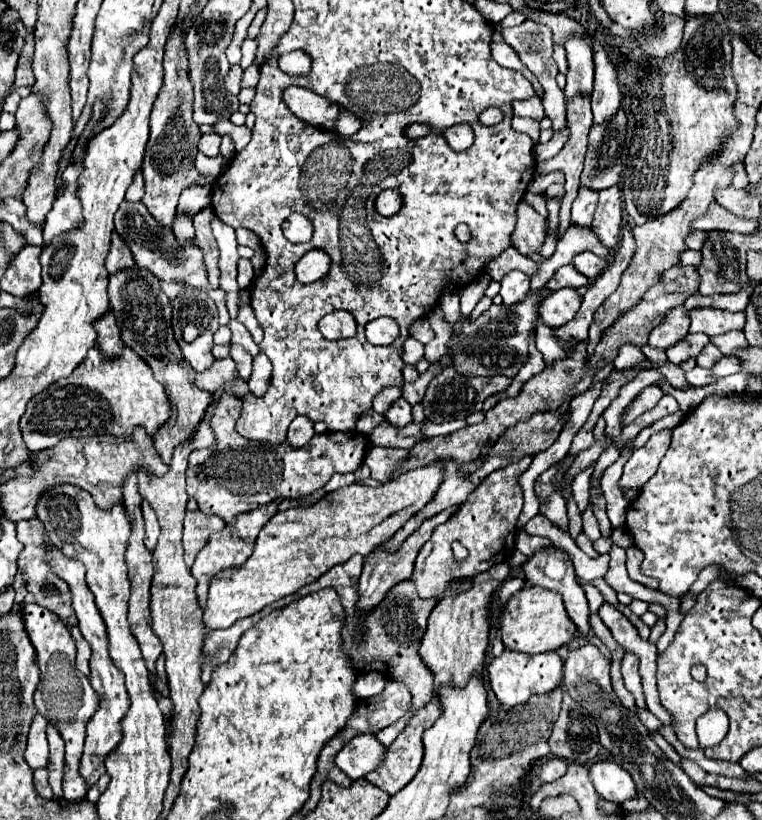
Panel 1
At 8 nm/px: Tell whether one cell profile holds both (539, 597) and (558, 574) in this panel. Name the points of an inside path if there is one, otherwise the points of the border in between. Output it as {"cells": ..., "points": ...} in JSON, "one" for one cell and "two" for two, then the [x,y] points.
{"cells":"two","points":[[527,584],[555,591],[562,596],[565,610],[576,626],[576,636]]}

